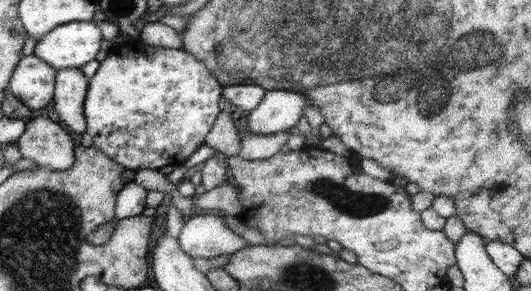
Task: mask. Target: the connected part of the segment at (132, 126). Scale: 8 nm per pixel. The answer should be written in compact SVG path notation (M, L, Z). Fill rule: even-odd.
M129 39L112 48L88 84L84 101L86 132L91 135L97 149L126 169L159 170L165 165L184 164L204 144L206 135L222 113L218 103L223 85L204 63L183 49L153 47L139 39Z

